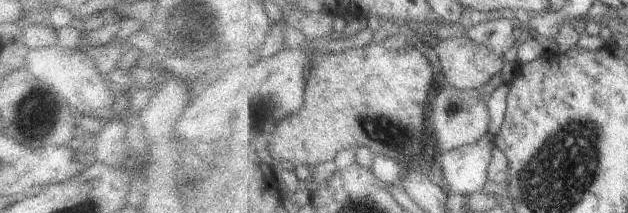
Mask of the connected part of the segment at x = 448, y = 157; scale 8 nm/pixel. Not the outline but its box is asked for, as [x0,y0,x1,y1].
[437,132,496,195]

